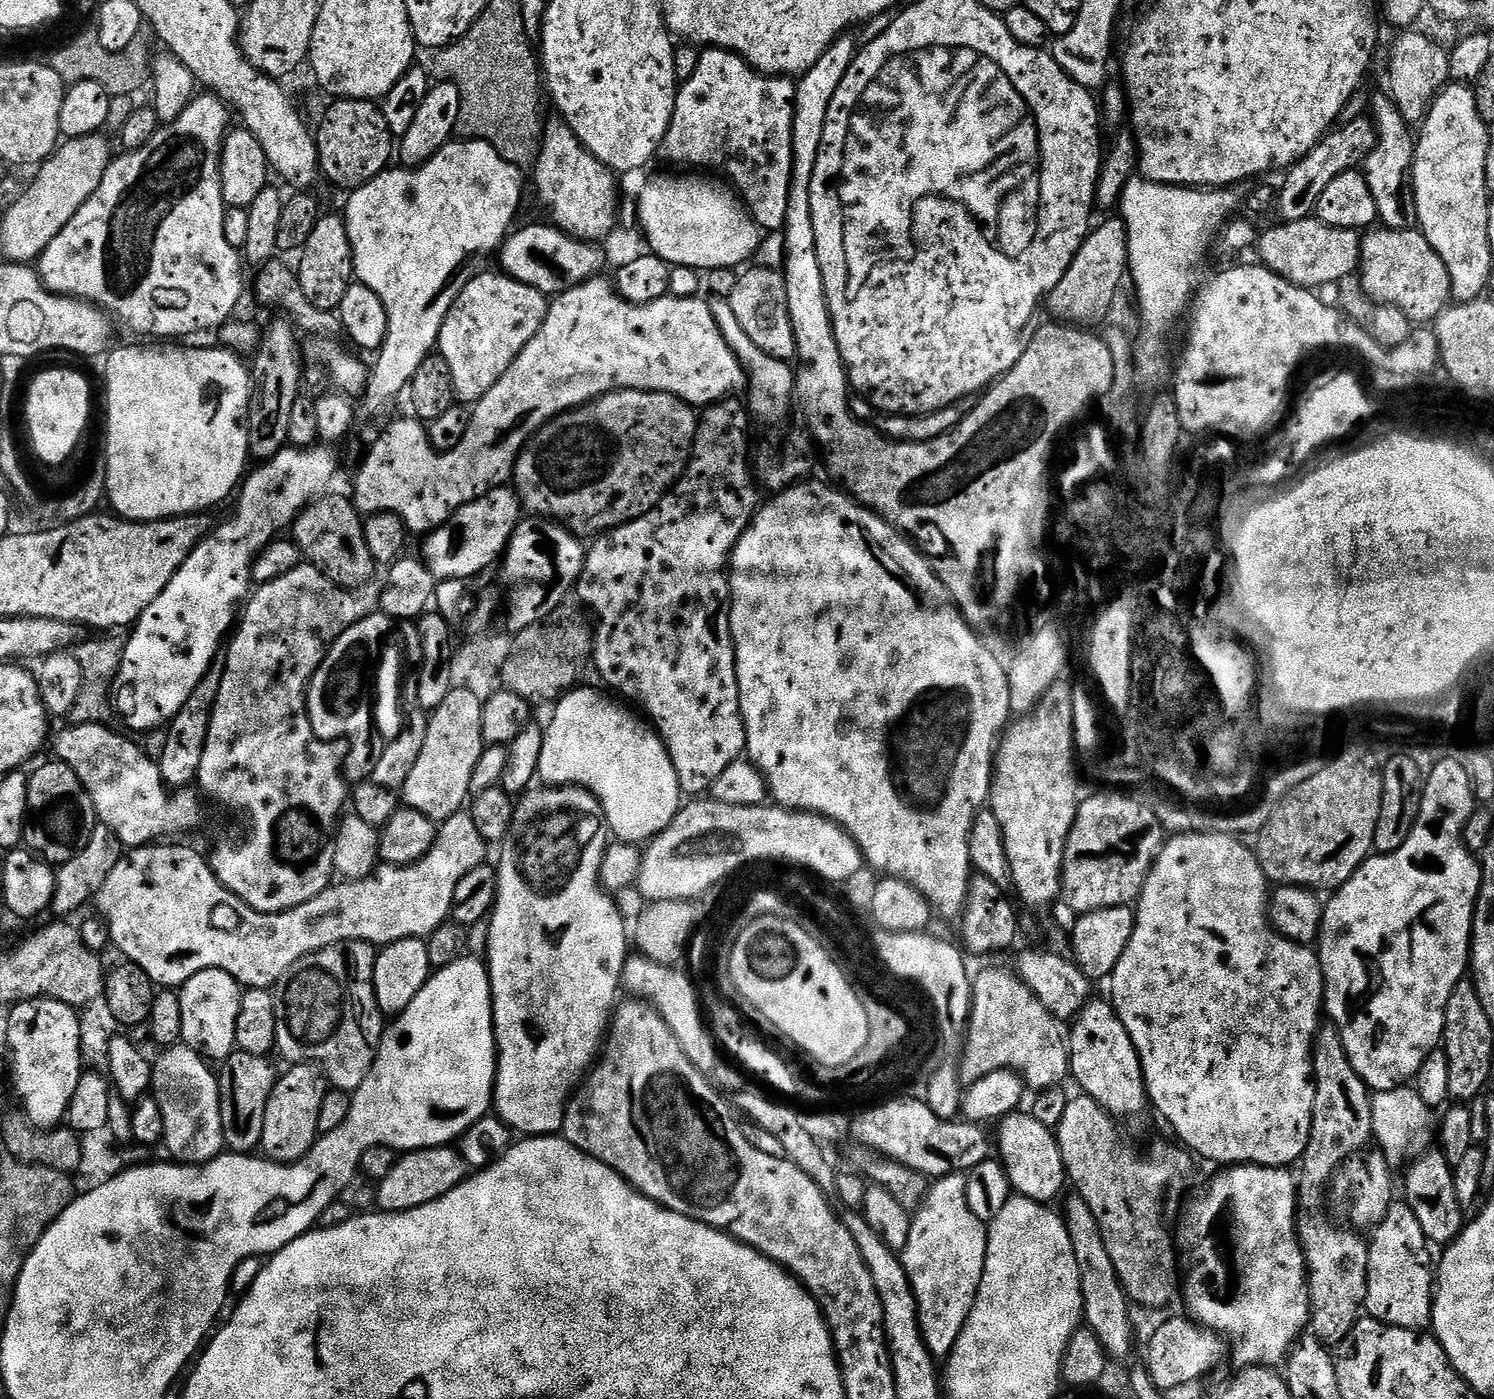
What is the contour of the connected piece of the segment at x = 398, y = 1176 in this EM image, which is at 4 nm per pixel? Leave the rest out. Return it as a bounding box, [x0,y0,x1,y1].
[375,1147,469,1212]

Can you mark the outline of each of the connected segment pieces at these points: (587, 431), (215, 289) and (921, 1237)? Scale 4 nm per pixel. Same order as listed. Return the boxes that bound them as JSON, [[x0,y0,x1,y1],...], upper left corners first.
[[514,388,698,538],[38,94,244,338],[902,1174,988,1358]]

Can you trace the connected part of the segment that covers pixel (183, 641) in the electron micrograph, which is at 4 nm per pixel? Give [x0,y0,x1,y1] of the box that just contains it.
[108,446,336,732]

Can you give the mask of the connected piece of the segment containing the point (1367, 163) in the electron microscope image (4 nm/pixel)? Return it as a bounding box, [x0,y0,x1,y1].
[1362,94,1418,229]

